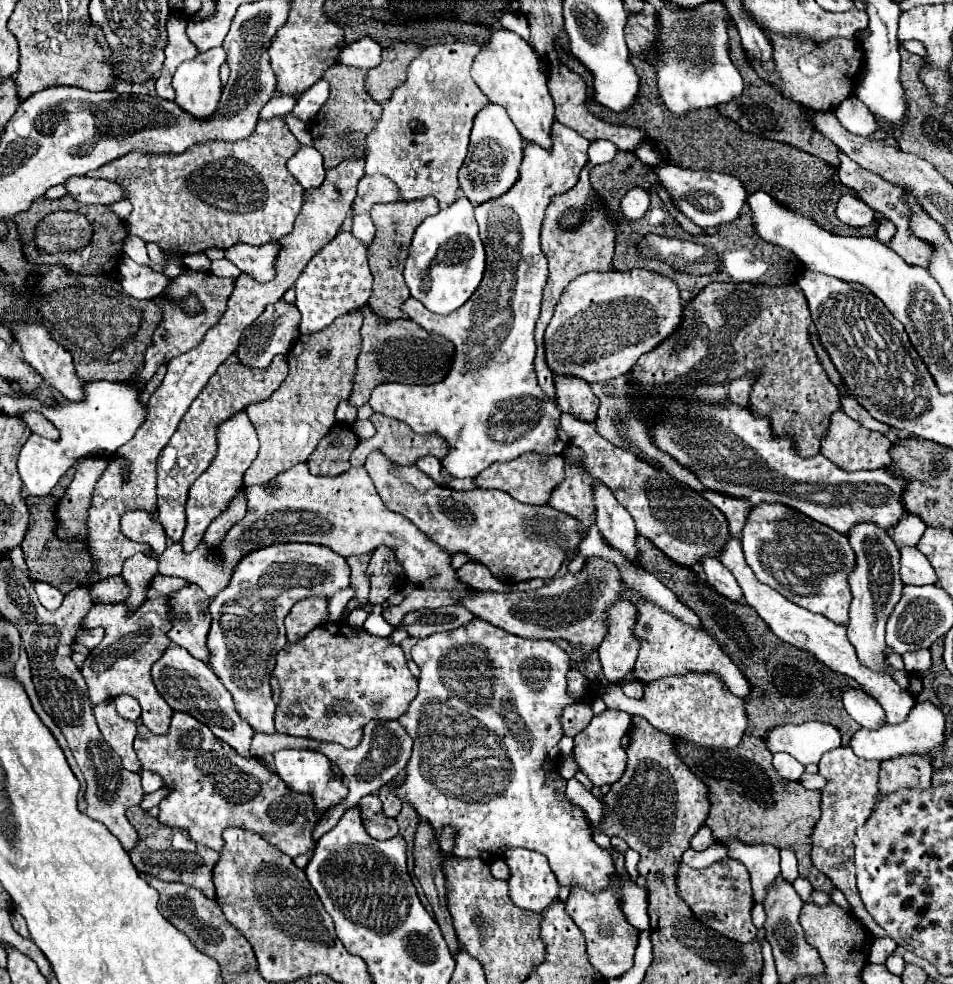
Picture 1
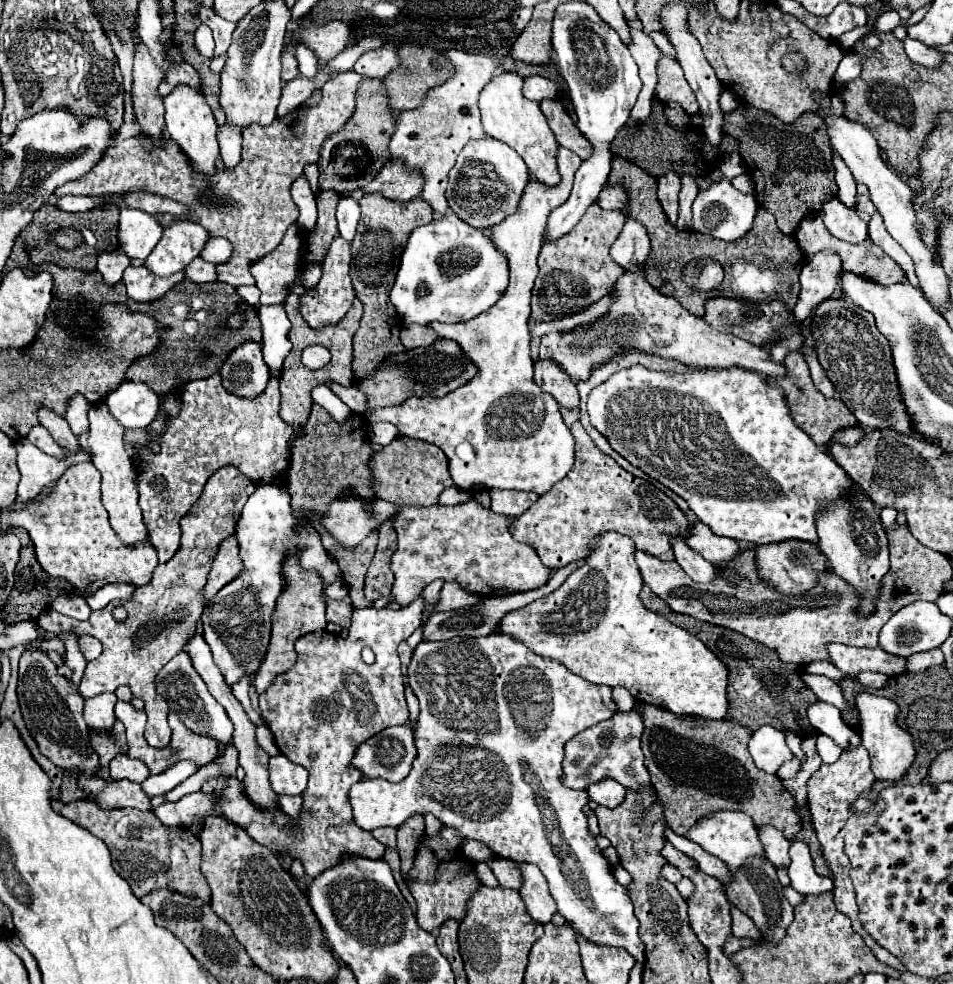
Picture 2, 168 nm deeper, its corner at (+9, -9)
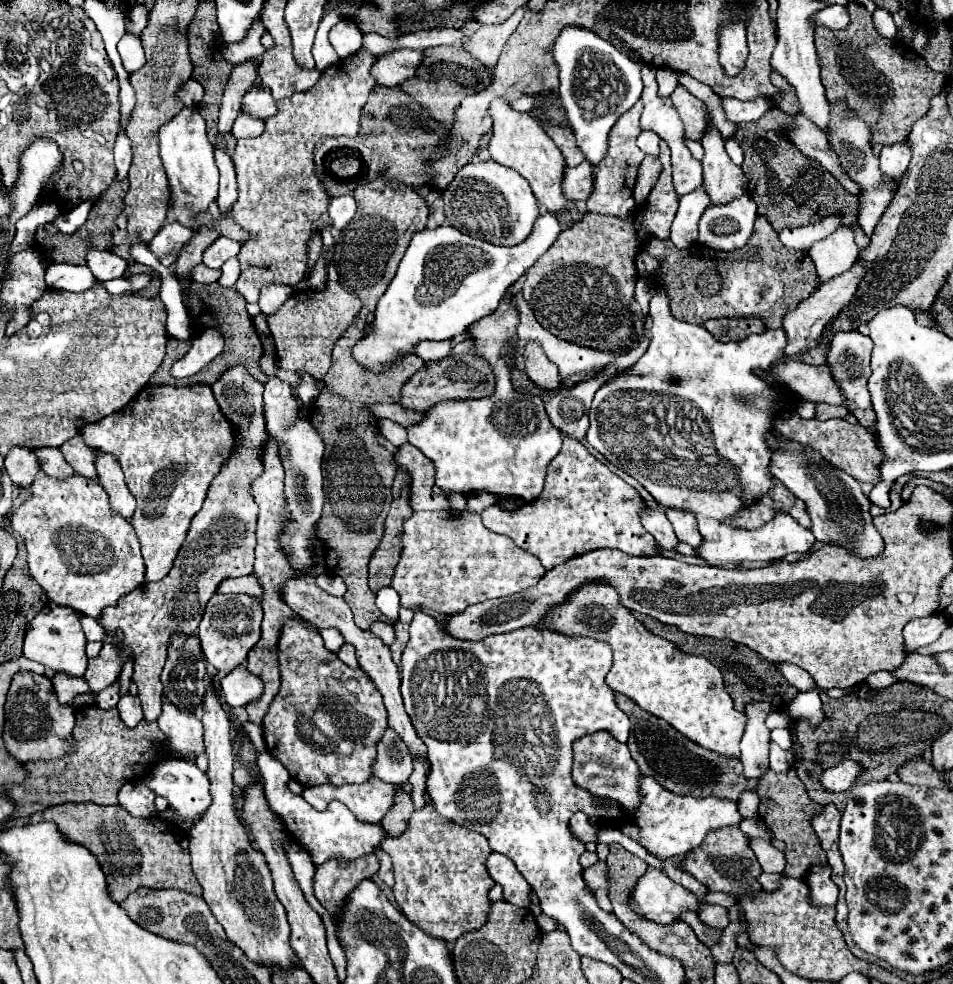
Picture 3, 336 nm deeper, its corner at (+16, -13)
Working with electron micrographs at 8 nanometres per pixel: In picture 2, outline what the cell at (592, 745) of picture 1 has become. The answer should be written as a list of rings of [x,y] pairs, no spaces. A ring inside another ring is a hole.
[[[603,779],[599,783],[591,783],[587,787],[589,799],[603,805],[603,807],[617,807],[623,801],[625,787],[621,783],[615,783],[613,779]]]

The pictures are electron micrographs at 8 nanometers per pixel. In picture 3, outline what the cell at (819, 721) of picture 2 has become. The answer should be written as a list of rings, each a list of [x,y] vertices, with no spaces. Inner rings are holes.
[[[818,689],[798,693],[790,701],[786,711],[788,711],[790,719],[806,717],[806,719],[810,719],[812,725],[820,725],[824,721],[824,711],[822,711],[822,701],[820,701],[820,695],[818,695]]]

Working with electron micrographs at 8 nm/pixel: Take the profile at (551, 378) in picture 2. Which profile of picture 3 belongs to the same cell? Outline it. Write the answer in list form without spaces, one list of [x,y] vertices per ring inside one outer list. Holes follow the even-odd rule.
[[[530,341],[524,349],[524,371],[526,375],[544,389],[558,389],[560,387],[560,371],[558,367],[546,357],[540,343]]]

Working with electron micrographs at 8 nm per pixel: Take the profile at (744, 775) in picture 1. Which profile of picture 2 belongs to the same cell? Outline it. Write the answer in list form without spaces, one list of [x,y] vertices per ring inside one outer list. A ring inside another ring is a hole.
[[[641,703],[641,709],[645,713],[645,731],[641,739],[641,749],[645,755],[645,767],[651,773],[651,783],[661,797],[665,805],[665,817],[669,827],[677,835],[687,835],[689,829],[699,823],[699,819],[705,819],[717,811],[743,811],[747,813],[755,827],[761,829],[763,825],[771,825],[779,829],[789,843],[795,841],[797,833],[801,831],[801,817],[795,811],[795,799],[791,793],[787,793],[781,787],[781,781],[777,775],[769,775],[765,771],[759,771],[747,751],[747,743],[751,733],[729,721],[711,721],[701,717],[677,717],[661,707],[645,705]]]

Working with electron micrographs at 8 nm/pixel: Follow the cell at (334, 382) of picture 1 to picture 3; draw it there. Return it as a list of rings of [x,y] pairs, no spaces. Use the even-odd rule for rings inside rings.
[[[330,273],[328,285],[324,291],[308,289],[296,291],[288,297],[288,301],[272,315],[268,315],[268,327],[274,337],[276,357],[288,369],[306,369],[314,377],[324,377],[330,369],[332,347],[344,329],[358,317],[362,303],[356,295],[344,291],[336,281],[336,275]]]

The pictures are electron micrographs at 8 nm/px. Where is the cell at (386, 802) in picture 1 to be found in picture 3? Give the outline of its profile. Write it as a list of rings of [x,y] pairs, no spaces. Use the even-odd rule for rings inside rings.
[[[376,849],[376,855],[380,859],[380,869],[378,869],[378,877],[384,885],[388,885],[390,889],[394,887],[394,877],[392,877],[392,863],[388,859],[388,855],[382,849]]]

